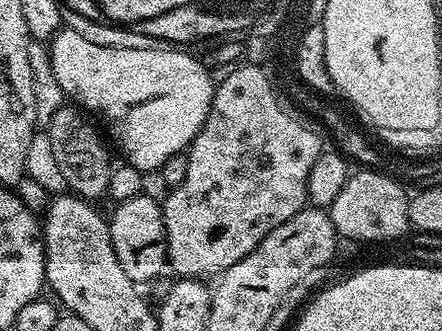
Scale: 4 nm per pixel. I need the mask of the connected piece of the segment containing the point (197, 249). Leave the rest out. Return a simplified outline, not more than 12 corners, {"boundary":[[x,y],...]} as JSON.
{"boundary":[[264,70],[215,86],[162,202],[167,268],[209,279],[305,208],[316,137]]}

